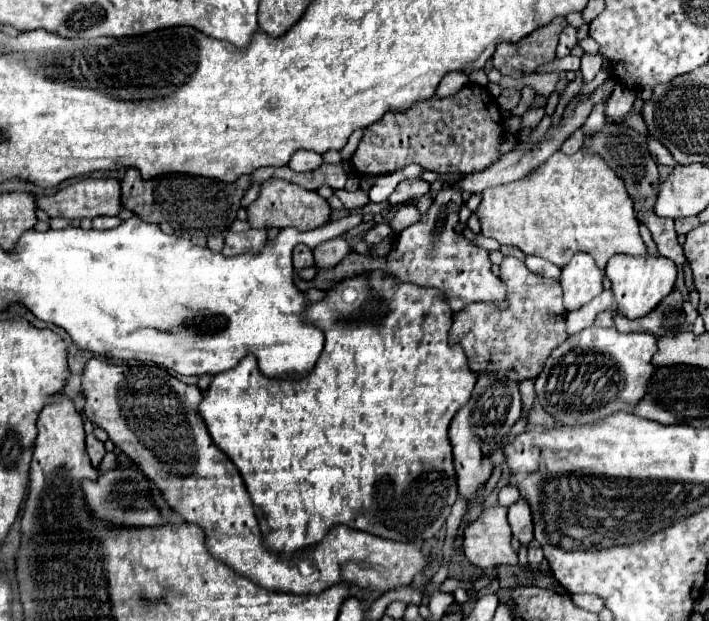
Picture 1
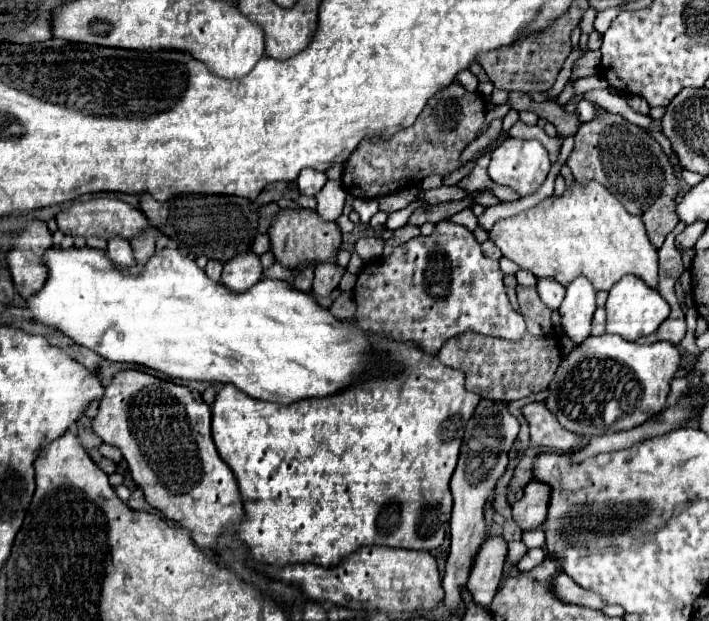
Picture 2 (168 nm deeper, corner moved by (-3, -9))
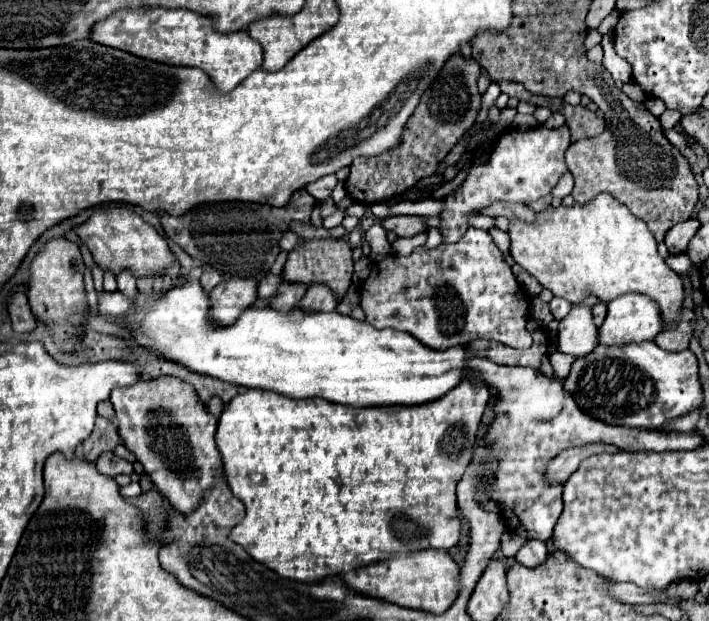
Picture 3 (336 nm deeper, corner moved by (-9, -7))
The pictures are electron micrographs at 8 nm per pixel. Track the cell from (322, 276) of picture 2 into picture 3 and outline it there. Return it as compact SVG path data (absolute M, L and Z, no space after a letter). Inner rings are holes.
M312 285L296 307L300 311L306 311L306 313L334 311L336 309L336 301L332 297L332 291L326 285Z

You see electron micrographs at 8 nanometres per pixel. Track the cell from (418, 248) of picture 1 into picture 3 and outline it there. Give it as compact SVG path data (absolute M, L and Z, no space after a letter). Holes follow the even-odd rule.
M468 227L460 243L438 245L432 251L418 247L410 257L390 255L384 261L376 263L370 271L370 277L362 285L360 307L366 313L366 323L376 329L398 329L406 331L424 345L444 351L456 345L468 345L476 339L498 341L514 349L528 349L532 345L532 335L526 331L528 319L528 297L516 281L510 265L504 261L502 251L496 247L488 231Z

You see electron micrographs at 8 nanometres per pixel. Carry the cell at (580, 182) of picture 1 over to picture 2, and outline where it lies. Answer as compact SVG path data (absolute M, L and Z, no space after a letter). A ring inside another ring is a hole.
M572 181L572 189L566 187L562 195L552 195L532 209L496 221L488 235L506 259L532 271L536 277L554 277L562 285L568 285L578 275L586 275L596 291L610 291L610 287L626 273L644 279L650 287L656 287L658 283L658 251L652 243L648 243L642 221L636 215L630 215L624 205L598 181L588 181L584 185Z

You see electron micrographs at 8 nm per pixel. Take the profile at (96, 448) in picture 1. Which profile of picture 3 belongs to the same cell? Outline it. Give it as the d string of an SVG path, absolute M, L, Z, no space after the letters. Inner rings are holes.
M104 453L104 455L96 461L96 469L98 469L100 473L104 473L104 475L110 475L110 477L116 477L116 475L120 475L120 473L124 473L124 475L132 475L132 473L134 473L132 463L126 461L126 459L116 457L114 453Z

